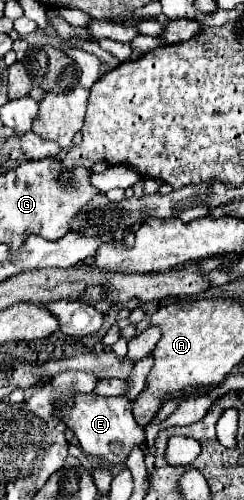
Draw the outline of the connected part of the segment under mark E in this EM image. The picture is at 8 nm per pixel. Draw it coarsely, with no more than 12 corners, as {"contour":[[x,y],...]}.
{"contour":[[75,393],[55,409],[101,465],[145,441],[127,397]]}

